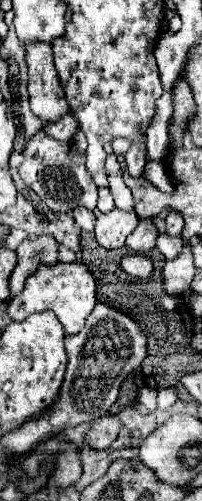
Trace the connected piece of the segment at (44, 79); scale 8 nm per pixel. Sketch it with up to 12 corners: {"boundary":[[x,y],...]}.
{"boundary":[[49,44],[27,46],[31,110],[43,122],[71,112]]}

